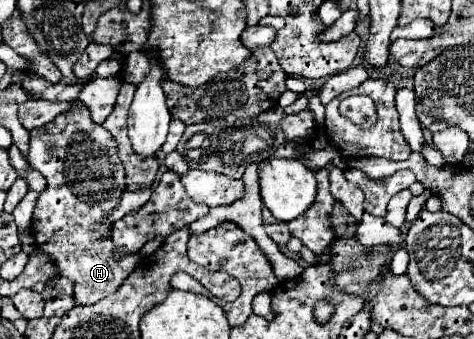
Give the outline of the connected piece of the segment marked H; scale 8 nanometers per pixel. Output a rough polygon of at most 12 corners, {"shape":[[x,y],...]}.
{"shape":[[85,105],[31,129],[39,251],[75,303],[115,293],[125,169]]}

